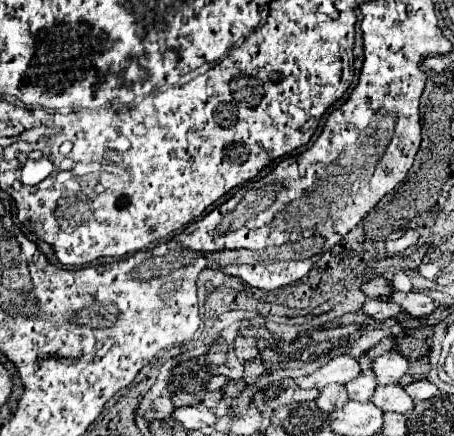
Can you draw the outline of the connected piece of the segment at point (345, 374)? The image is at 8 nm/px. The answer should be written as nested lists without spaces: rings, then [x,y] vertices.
[[[342,354],[342,356],[336,356],[332,360],[328,360],[322,368],[318,368],[316,372],[296,380],[296,384],[300,384],[300,388],[324,388],[326,384],[346,384],[350,382],[352,378],[356,378],[360,374],[360,366],[358,362],[348,356],[348,354]]]

